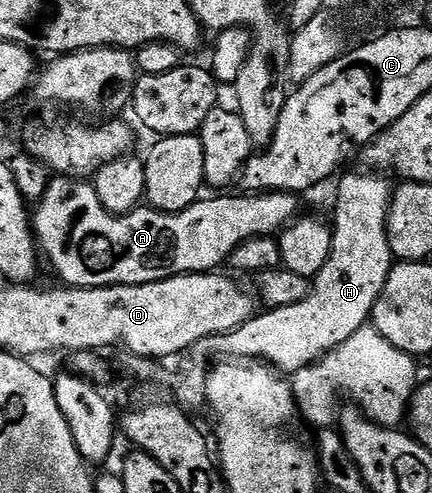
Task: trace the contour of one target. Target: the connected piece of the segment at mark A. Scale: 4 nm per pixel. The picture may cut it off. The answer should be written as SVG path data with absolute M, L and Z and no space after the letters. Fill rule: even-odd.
M53 178L50 179L49 188L44 196L41 197L36 205L35 211L31 216L33 226L33 235L40 251L49 259L49 264L53 267L53 272L58 276L62 285L71 288L110 288L120 284L146 284L147 282L159 282L172 276L185 276L188 272L212 272L220 269L220 264L224 265L229 256L240 244L248 240L254 240L260 236L273 236L280 233L298 215L297 200L298 197L291 192L266 192L264 194L240 194L241 196L225 196L229 194L217 194L214 200L198 199L196 204L192 204L187 210L182 212L156 212L155 209L148 206L138 206L126 216L112 216L99 202L99 194L95 194L92 183L78 182L73 178Z

